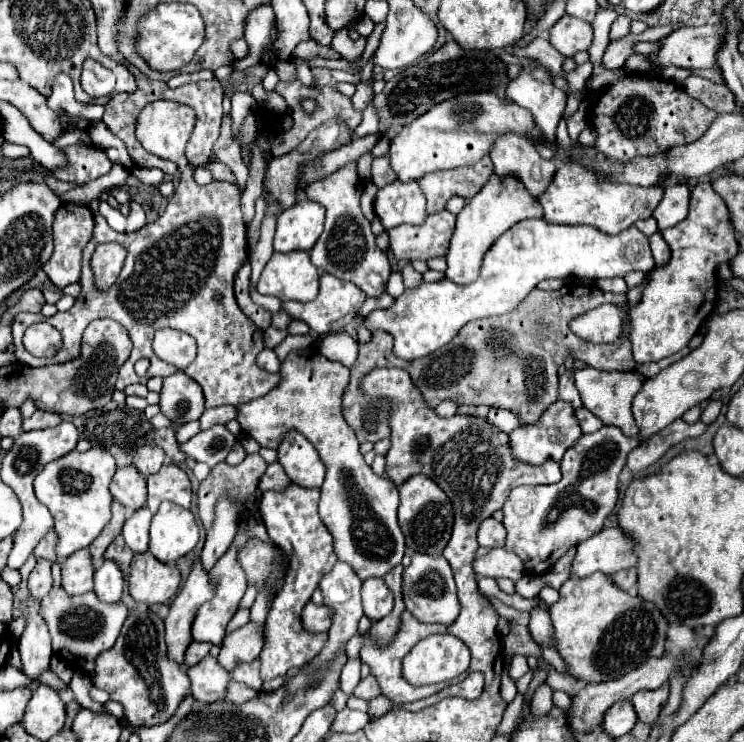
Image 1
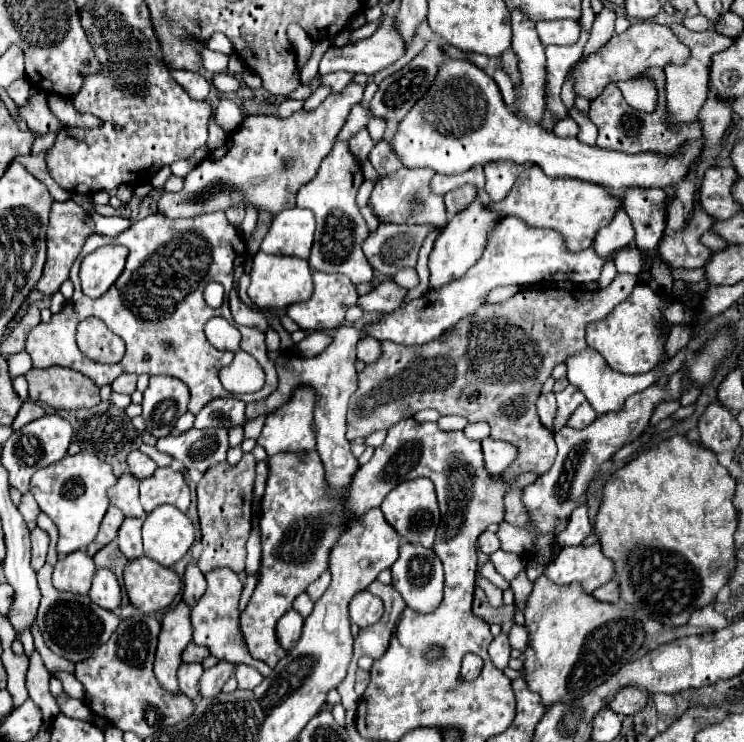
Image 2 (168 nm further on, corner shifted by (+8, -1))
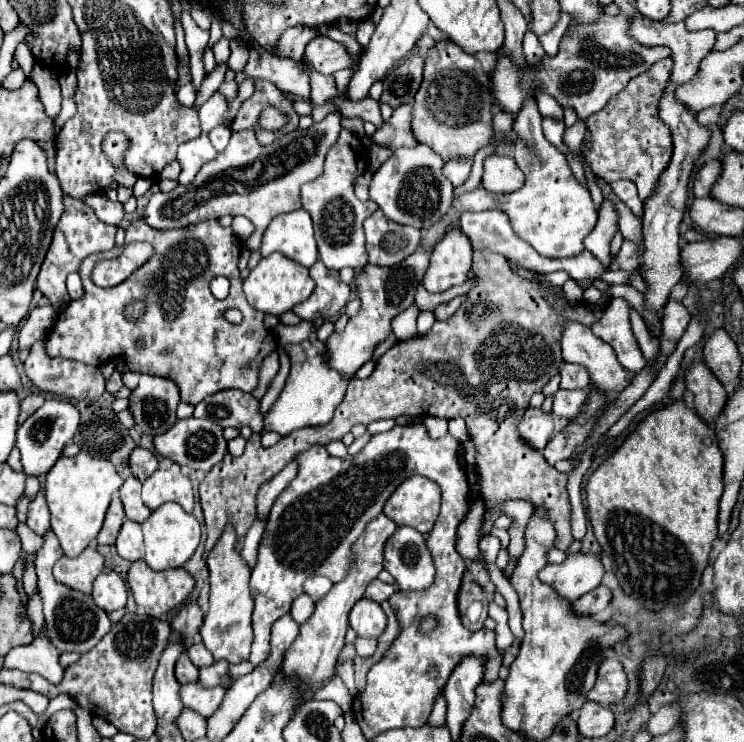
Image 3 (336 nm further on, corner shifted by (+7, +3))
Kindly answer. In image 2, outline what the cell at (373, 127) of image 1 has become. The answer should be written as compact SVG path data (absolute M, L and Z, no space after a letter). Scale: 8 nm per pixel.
M374 117L374 119L368 123L368 131L370 131L370 135L372 135L374 141L380 141L380 139L384 137L384 131L386 131L386 121Z

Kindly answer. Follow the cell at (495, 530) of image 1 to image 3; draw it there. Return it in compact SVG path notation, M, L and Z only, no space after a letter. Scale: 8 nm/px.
M483 535L481 541L479 541L479 549L481 549L483 559L493 563L495 557L497 557L497 553L499 553L499 549L501 549L501 543L499 543L499 539L493 537L493 535Z

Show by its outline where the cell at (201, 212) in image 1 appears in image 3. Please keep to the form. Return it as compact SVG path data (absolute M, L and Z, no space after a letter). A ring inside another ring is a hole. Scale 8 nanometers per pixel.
M139 217L127 227L125 239L149 241L155 249L153 257L127 281L109 289L97 287L91 281L91 271L99 259L113 257L121 247L85 257L79 267L85 293L59 311L53 329L47 333L47 355L95 367L121 357L129 371L173 371L181 399L191 405L225 389L251 393L259 383L259 367L263 359L277 349L277 341L263 327L265 315L253 309L243 295L243 281L237 269L243 245L233 229L223 227L219 221L203 221L185 229L161 231L149 227ZM219 275L231 281L231 291L223 301L215 299L209 289L209 283ZM137 299L145 303L145 311L141 317L129 319L125 307ZM231 307L243 314L240 324L225 319L225 311ZM137 339L145 341L145 349L135 349Z

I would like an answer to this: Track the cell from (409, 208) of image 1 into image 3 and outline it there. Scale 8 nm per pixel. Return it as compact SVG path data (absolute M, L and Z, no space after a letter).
M401 147L395 151L381 169L373 175L369 195L379 205L379 209L401 225L413 225L427 229L437 223L453 203L453 185L441 173L443 159L427 147Z

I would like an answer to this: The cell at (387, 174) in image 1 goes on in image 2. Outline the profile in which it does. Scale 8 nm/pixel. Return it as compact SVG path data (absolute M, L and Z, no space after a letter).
M388 139L378 141L368 157L370 157L370 161L380 177L386 177L388 173L394 173L396 169L402 167L402 161L398 159L398 155L394 155L394 149L392 149Z

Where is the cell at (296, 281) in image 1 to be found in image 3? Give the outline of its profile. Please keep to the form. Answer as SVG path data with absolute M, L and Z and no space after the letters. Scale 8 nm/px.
M273 253L269 257L263 257L257 263L257 267L249 271L249 277L243 283L243 291L245 291L245 297L251 303L251 307L255 307L263 313L277 315L277 317L283 315L285 311L289 311L293 305L305 301L313 293L313 287L315 285L309 275L309 269L283 257L281 253Z

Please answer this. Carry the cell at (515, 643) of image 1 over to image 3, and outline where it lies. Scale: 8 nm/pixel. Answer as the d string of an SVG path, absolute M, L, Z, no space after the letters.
M467 573L463 577L463 587L459 591L459 615L463 619L463 625L475 631L481 629L483 621L487 619L487 605L489 605L487 593Z

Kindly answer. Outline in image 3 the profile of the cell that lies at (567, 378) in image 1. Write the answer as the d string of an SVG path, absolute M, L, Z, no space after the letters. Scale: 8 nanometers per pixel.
M529 407L519 423L519 435L523 435L531 447L543 449L553 435L553 413L547 413L541 407Z

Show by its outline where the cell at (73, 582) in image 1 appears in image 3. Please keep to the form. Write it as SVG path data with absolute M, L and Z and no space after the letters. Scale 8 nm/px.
M87 547L79 557L73 559L61 557L55 563L53 575L57 581L61 581L71 589L77 589L81 593L91 593L91 585L101 571L103 571L103 555L97 549Z

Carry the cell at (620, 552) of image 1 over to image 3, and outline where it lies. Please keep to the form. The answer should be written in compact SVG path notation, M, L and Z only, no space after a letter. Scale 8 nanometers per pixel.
M583 551L571 553L563 563L547 565L543 571L539 571L539 579L555 587L555 591L569 601L577 601L581 595L601 585L603 575L605 567L601 557Z

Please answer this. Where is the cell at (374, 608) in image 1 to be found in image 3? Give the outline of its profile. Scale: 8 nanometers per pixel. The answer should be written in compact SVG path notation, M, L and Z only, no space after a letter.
M363 597L353 605L349 613L349 625L357 631L359 637L377 639L385 631L387 617L379 603Z

